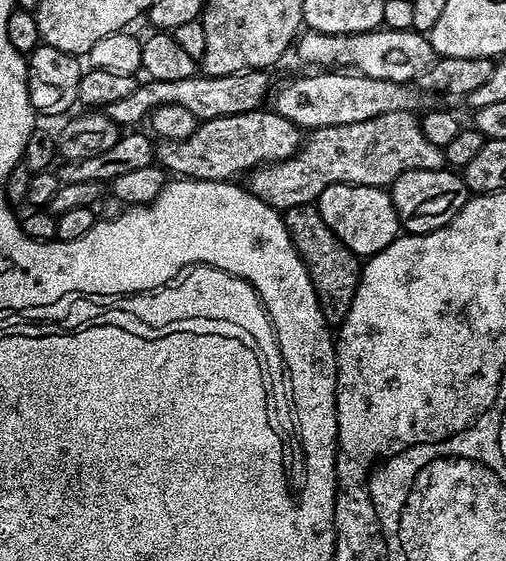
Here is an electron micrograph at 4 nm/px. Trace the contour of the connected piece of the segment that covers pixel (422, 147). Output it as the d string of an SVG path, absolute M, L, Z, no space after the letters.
M391 111L375 119L363 119L363 123L336 125L312 130L302 140L300 149L287 159L274 165L261 165L247 177L247 188L251 195L263 199L271 208L284 211L300 205L312 205L317 196L332 185L380 185L392 186L393 180L407 170L437 170L444 168L444 152L440 146L426 139L418 118L412 113Z

